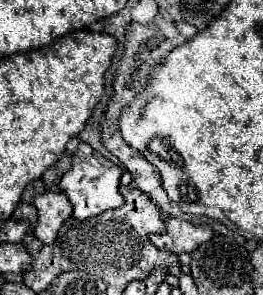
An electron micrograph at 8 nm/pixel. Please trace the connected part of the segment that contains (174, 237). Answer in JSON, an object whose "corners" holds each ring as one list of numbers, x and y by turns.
{"corners":[[178,217,164,219,164,227,164,233,150,234,149,239,158,249,172,253,192,253,214,235,210,225,192,225]]}

